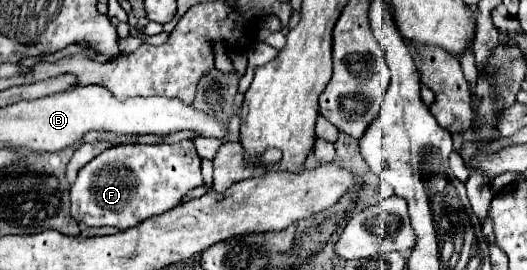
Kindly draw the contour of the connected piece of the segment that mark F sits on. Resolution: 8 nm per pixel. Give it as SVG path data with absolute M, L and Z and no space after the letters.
M184 139L180 143L162 143L162 145L114 145L102 151L98 157L94 157L90 163L86 163L78 171L78 179L74 181L70 189L72 199L72 217L78 219L84 225L90 227L102 227L110 225L120 231L126 231L134 225L138 225L142 219L162 215L164 211L176 207L188 191L200 187L204 183L200 173L200 157L196 153L196 147L192 139Z

